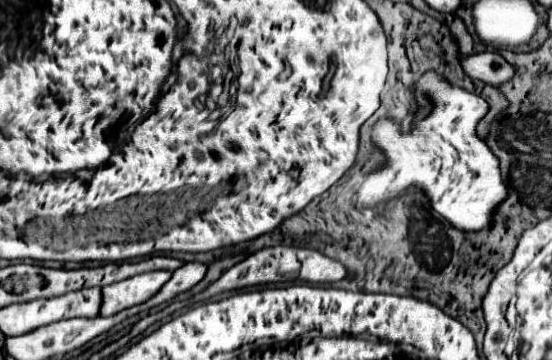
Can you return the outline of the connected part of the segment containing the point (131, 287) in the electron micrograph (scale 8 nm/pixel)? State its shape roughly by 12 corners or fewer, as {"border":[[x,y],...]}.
{"border":[[153,270],[103,286],[101,316],[147,302],[171,278]]}

